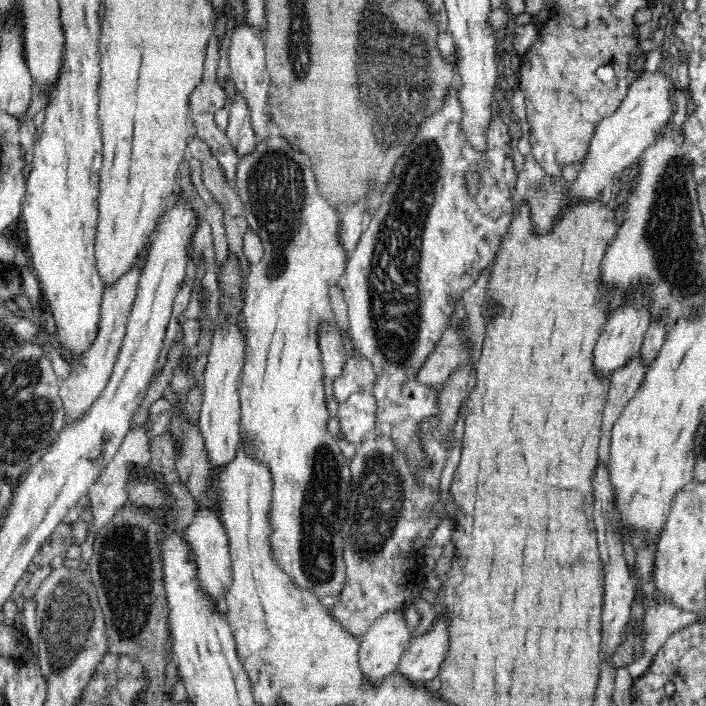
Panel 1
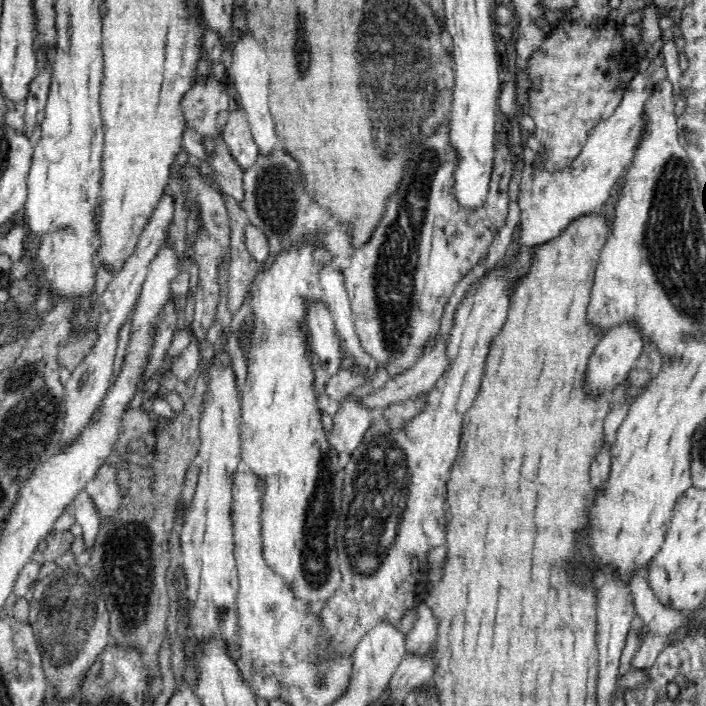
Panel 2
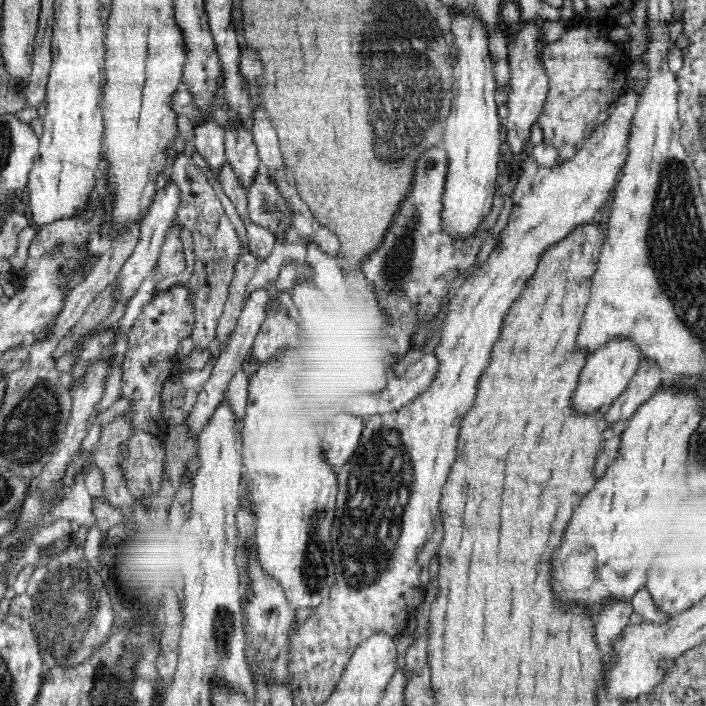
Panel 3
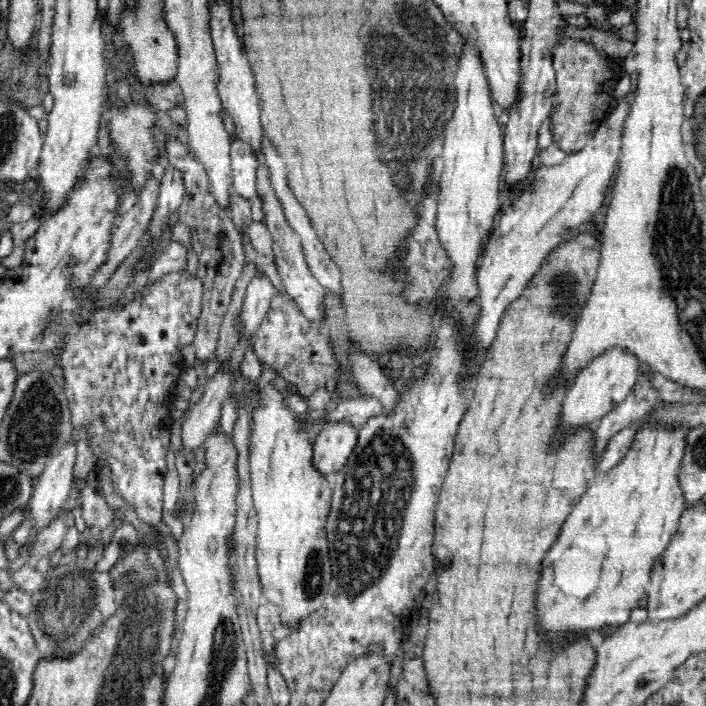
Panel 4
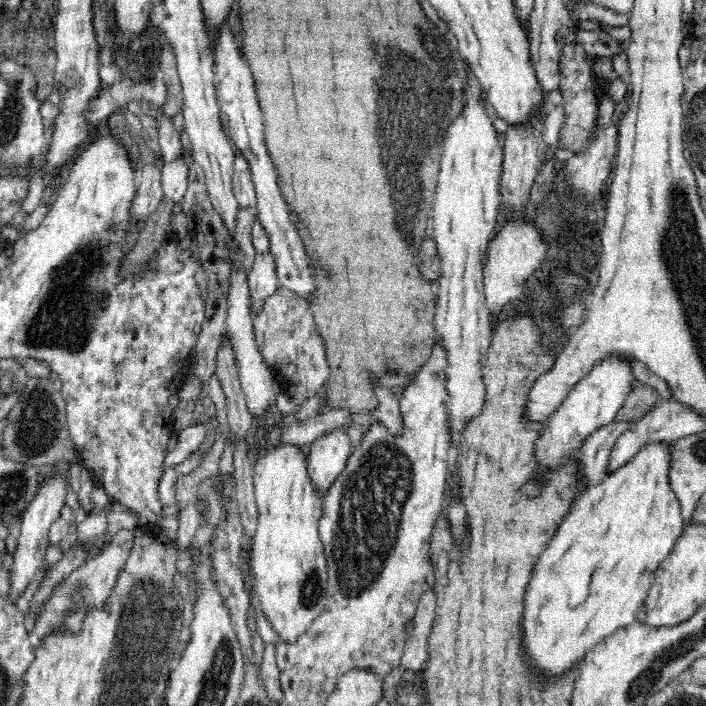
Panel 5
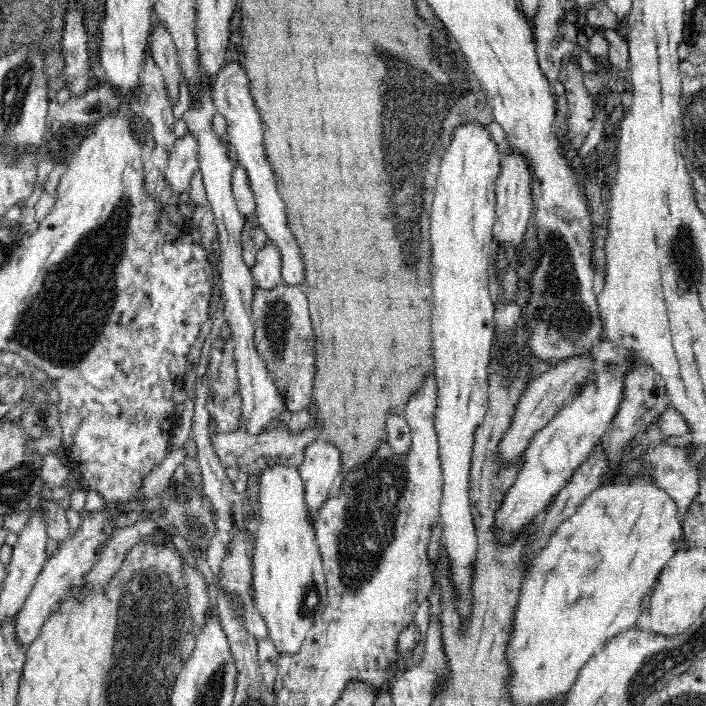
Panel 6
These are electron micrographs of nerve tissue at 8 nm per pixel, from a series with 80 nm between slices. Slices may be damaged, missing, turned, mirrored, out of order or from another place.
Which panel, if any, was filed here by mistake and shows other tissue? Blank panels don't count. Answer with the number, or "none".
none

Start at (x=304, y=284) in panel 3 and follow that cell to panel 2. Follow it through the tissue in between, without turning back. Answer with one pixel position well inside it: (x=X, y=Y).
(x=325, y=339)

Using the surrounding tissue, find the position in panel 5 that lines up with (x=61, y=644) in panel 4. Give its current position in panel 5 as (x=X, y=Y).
(x=61, y=644)

